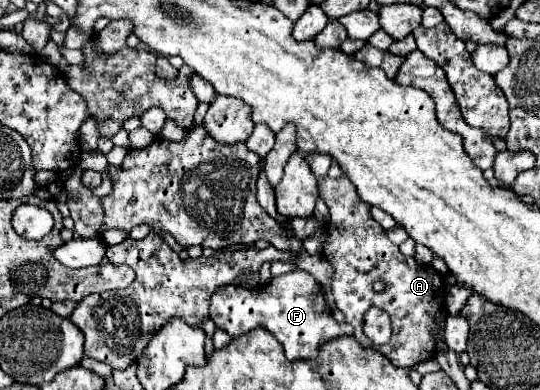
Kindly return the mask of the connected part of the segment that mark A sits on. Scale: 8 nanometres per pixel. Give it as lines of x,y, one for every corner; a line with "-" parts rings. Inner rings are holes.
342,175
340,179
322,177
318,179
318,187
320,197
330,209
330,221
324,227
326,245
322,249
322,255
334,267
334,301
336,307
344,313
346,323
354,327
354,337
364,347
374,347
362,333
360,325
360,317
364,317
364,313
374,305
386,311
392,321
390,343
376,347
378,351
382,351
382,355
386,355
396,367
412,367
420,361
430,359
434,355
438,337
436,325
442,323
438,321
442,311
442,277
434,271
432,265
422,265
416,259
402,255
398,247
386,239
384,229
370,217
370,205
358,199
356,187
346,175
-
374,281
384,283
384,289
380,293
372,289

